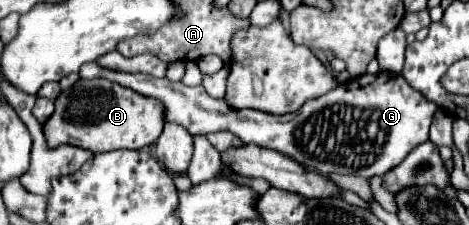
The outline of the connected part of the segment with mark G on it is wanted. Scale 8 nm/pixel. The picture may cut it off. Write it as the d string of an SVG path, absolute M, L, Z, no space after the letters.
M97 61L85 63L81 67L79 75L83 79L103 77L103 79L109 79L123 87L129 87L129 89L137 91L139 95L157 99L165 109L165 121L175 121L175 123L183 125L191 135L207 135L211 131L229 131L235 137L239 137L243 143L259 143L261 147L275 149L275 151L295 159L297 163L301 163L303 167L307 167L311 171L317 171L317 173L321 171L323 175L339 173L339 175L359 175L365 179L371 179L373 175L385 175L395 165L399 165L413 147L417 147L419 143L429 139L429 125L433 121L433 113L437 111L435 103L431 103L429 99L425 99L425 95L421 95L419 91L409 87L409 83L403 79L401 73L391 75L387 71L379 71L375 75L365 73L359 79L341 83L335 89L331 89L329 93L303 103L303 107L295 115L271 115L271 113L265 113L259 109L231 109L223 99L215 99L215 97L207 95L203 85L187 87L181 81L169 81L167 77L157 79L153 75L143 75L143 73L111 71L111 69L103 69Z

